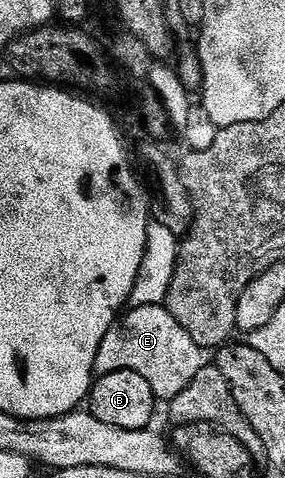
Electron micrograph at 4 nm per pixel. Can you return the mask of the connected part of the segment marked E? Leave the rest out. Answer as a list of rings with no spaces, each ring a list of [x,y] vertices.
[[[145,305],[128,308],[128,313],[118,318],[107,330],[95,352],[93,366],[96,374],[136,373],[151,388],[152,398],[170,399],[188,388],[199,369],[201,350],[189,339],[185,330],[171,318],[166,308]]]

